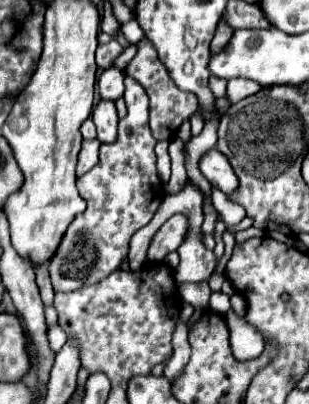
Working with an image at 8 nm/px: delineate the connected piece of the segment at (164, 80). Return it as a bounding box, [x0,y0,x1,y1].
[125,38,197,140]

